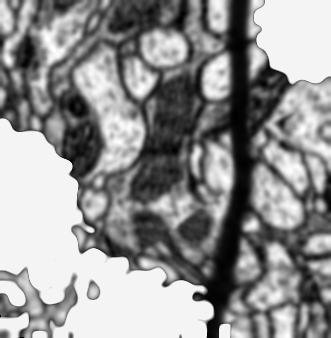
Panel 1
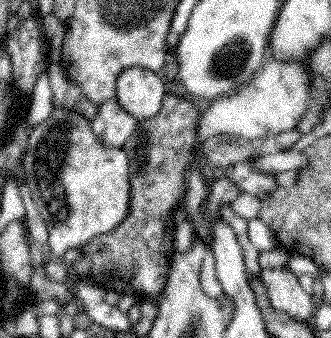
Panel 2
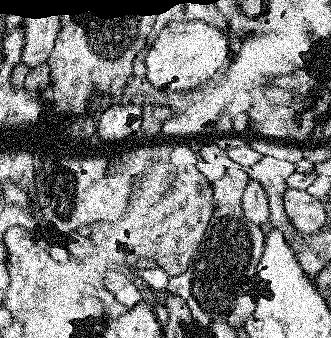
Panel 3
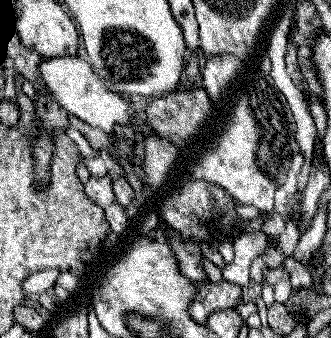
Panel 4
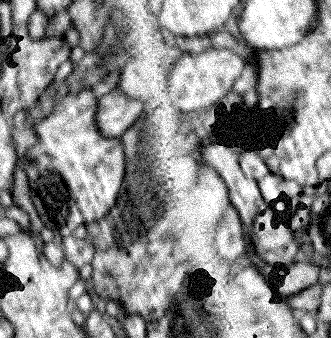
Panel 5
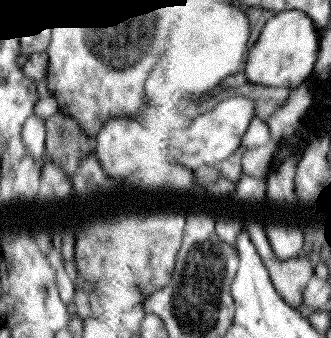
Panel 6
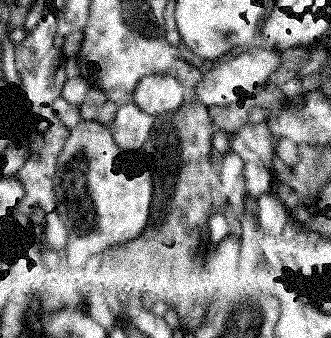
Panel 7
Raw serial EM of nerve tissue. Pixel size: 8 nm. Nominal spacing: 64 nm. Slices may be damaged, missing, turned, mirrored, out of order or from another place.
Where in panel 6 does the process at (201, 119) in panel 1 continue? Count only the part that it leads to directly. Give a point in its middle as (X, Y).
(219, 181)

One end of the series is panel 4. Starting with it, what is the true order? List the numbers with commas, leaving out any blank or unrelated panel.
4, 2, 7, 6, 3, 5, 1

